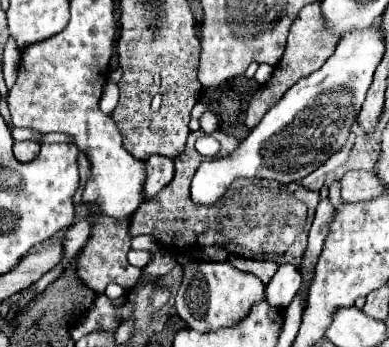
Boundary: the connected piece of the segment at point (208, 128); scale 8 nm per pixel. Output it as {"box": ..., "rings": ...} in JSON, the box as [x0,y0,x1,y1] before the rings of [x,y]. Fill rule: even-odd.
{"box":[199,109,217,135],"rings":[[[209,109],[201,115],[199,123],[201,123],[201,131],[203,131],[203,133],[207,133],[207,135],[211,135],[213,131],[217,131],[217,117],[215,117]]]}

